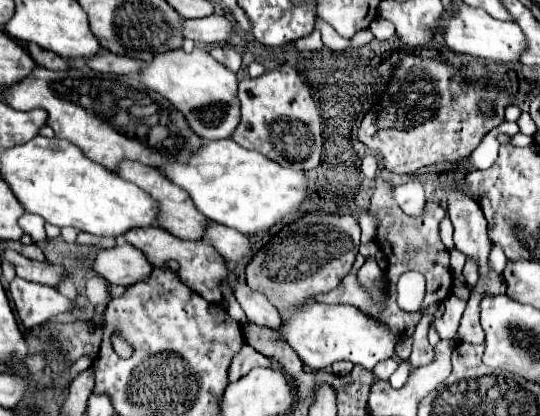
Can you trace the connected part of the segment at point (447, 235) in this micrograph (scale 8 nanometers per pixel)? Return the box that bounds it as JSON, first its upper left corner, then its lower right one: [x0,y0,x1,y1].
[439,216,453,250]

